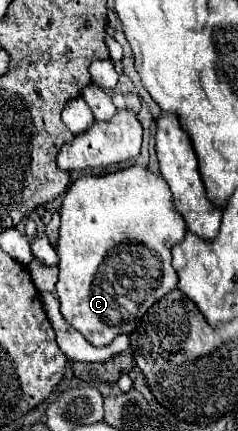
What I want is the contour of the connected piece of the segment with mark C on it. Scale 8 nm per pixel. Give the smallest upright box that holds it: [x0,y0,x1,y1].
[56,165,186,347]

